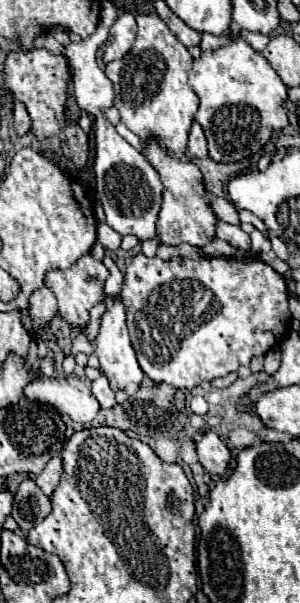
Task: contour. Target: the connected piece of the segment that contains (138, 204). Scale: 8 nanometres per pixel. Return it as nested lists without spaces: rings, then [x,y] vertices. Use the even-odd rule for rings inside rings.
[[[103,113],[95,117],[95,143],[95,193],[105,209],[107,225],[121,235],[135,235],[141,241],[155,237],[157,215],[163,199],[159,173],[155,173],[149,161],[115,131]]]

